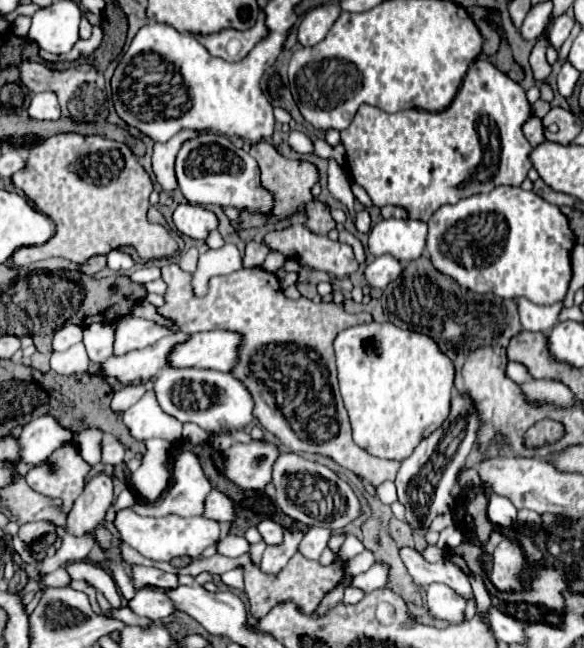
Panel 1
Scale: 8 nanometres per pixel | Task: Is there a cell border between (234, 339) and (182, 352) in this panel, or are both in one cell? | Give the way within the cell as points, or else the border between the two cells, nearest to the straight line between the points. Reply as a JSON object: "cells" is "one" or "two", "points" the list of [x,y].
{"cells":"one","points":[[208,346]]}

